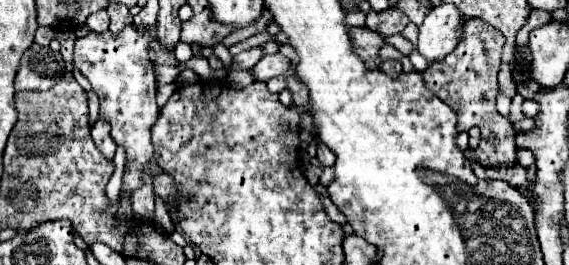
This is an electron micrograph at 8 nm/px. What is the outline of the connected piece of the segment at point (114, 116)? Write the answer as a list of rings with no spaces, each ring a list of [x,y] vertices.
[[[121,30],[121,34],[95,34],[91,32],[85,38],[77,38],[73,62],[81,70],[81,74],[89,80],[91,88],[99,96],[101,102],[101,118],[111,124],[111,136],[117,144],[121,144],[127,152],[127,160],[131,160],[129,170],[123,176],[123,190],[127,198],[121,202],[119,216],[133,216],[129,206],[129,194],[141,186],[141,168],[153,158],[151,144],[151,126],[159,116],[159,106],[155,102],[157,78],[153,72],[153,62],[149,60],[149,44],[157,38],[157,30]]]

